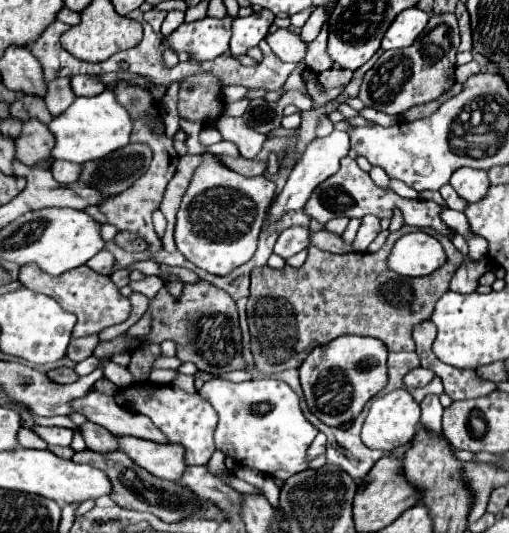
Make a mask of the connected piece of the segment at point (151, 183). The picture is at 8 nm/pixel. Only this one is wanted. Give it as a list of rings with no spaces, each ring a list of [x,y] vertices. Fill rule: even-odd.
[[[135,121],[135,127],[133,127],[133,133],[131,133],[131,141],[139,141],[139,143],[147,143],[153,151],[153,161],[147,169],[147,173],[137,179],[129,189],[125,189],[123,193],[111,197],[109,201],[105,201],[99,209],[107,215],[109,223],[111,225],[117,225],[119,231],[131,231],[131,233],[137,233],[139,237],[143,237],[147,243],[149,243],[149,251],[155,253],[161,249],[161,243],[153,231],[153,221],[151,221],[151,215],[153,211],[159,209],[161,205],[161,199],[163,199],[163,193],[165,193],[165,187],[167,183],[171,181],[175,169],[177,169],[177,159],[179,155],[175,153],[173,149],[173,141],[165,135],[155,135],[153,129],[145,123],[145,121]]]

